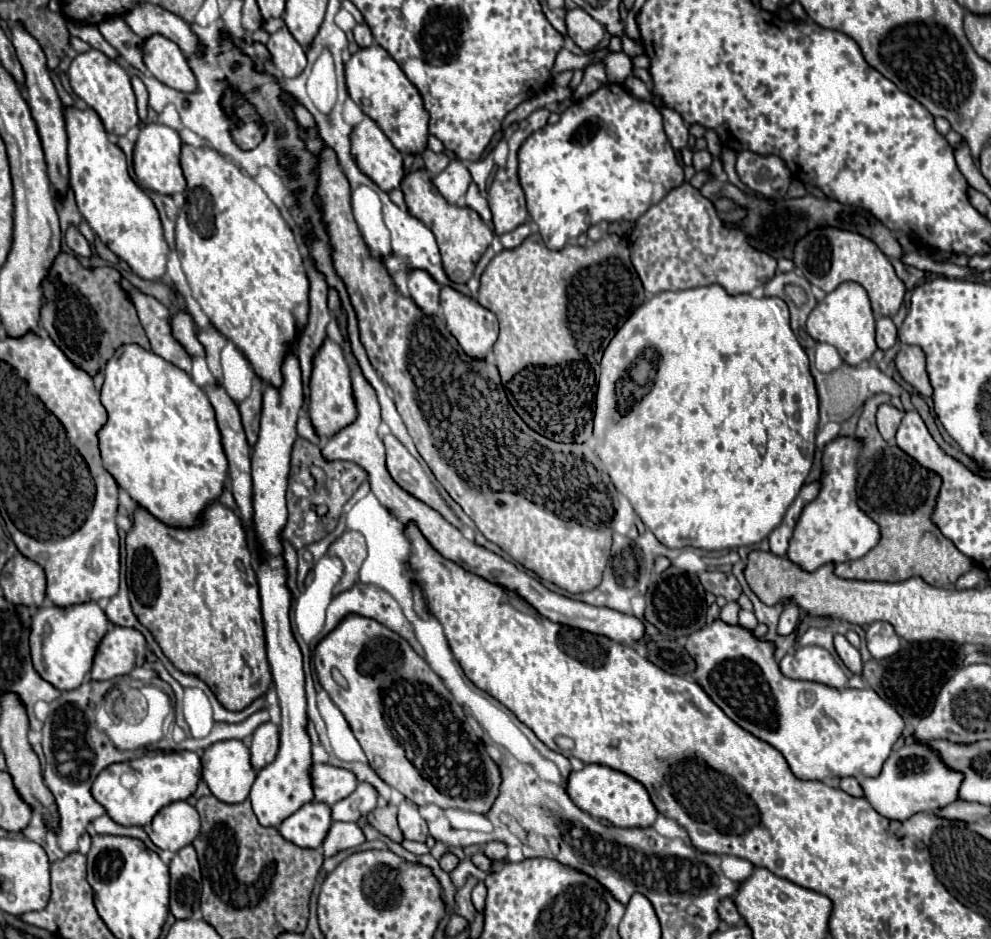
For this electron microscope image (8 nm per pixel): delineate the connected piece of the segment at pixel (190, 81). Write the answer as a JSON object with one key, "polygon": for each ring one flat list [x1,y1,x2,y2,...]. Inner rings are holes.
{"polygon":[[153,34,143,42,143,64,159,82,173,90,193,92,197,88,185,54,175,42,161,34]]}

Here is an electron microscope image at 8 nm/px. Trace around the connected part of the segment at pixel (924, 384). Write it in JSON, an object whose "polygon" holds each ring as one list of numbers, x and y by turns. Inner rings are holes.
{"polygon":[[903,346,895,356,895,364,901,376,921,396,933,396,933,388,931,388,927,368,925,368,925,354,921,346]]}

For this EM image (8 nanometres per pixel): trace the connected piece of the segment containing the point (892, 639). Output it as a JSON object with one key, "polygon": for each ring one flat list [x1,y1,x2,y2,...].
{"polygon":[[875,622,867,628,865,634,867,634,867,648,873,658,881,660,899,652,901,640,889,622]]}

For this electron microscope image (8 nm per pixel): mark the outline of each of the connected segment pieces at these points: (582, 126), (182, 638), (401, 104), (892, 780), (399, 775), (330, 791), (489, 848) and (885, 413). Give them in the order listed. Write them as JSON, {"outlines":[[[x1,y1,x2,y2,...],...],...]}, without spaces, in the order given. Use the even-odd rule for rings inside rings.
{"outlines":[[[603,84,599,90,595,90,593,94,589,94,587,98,575,102,573,106,569,106,563,114,561,114,561,120,557,124,547,124,545,128,533,132,519,148,519,182,521,182,521,188,527,196,527,210,529,210,529,216,531,220,539,226,539,232,547,244,549,250,561,250,569,238,577,238,579,234,587,232,587,228,591,224,597,224,601,220,605,222,617,222,617,220,637,220,639,216,643,216,649,206,653,204,659,204,675,186,681,186,683,184,683,168,679,166,677,162,677,156,675,156,675,150,671,148,665,132,663,132,663,118,659,114,659,110,651,104,651,102,643,102,635,96,631,96,625,86,621,84]],[[211,502,201,524,195,528,169,528,147,510,137,508,133,528,127,534,127,584,135,616,153,634,163,654,183,674,193,674,203,680,223,708,237,712,267,694,273,678,265,652,259,586,251,566,247,534,231,508]],[[373,44,369,48,359,48,349,62,345,62,345,82,347,82,347,92,353,98,353,102,369,116,373,118,379,128,385,132,385,136,393,142,393,146,407,154,419,154,423,152,427,144,427,122,429,114,423,108,421,94,417,88,407,80,399,64,391,58,391,54]],[[913,742,891,752,879,776,861,778,859,782,867,794,867,800,879,814,893,820,907,820,913,814,935,812,939,810,939,806,957,802,963,774,959,774,959,770,947,770,947,766,943,766,943,758,939,758,939,754,931,750,931,746]],[[349,614,331,634,327,634,315,648,315,670,319,684,327,690,335,706,343,712,355,738,365,750,371,768,407,800,417,806,435,804,439,808,457,808,475,814,487,814,499,794,501,772,485,750,483,740,475,734,461,704,439,682,439,676,427,662,393,630,377,620],[337,668,347,680,347,690,337,686,331,670]],[[329,764,311,766,311,784,315,800,329,806,347,798,357,788,357,780,349,770,335,768]],[[489,842,489,844,485,844,483,854,485,854,489,860,493,860,493,862,501,862,501,860,505,860,507,848,505,848,505,844,501,844,501,842]],[[881,404,879,412,877,412,877,426,881,436,887,442,893,442,895,438,895,430,898,429,903,419,903,410,895,408,893,404]]]}

